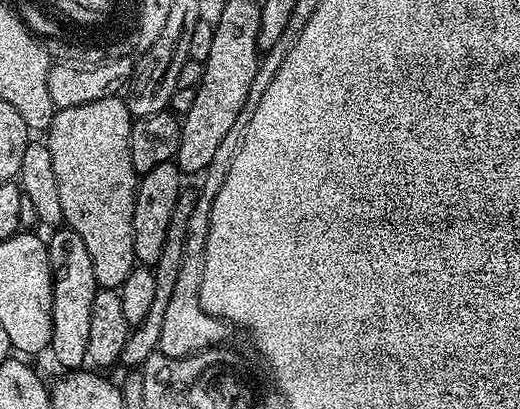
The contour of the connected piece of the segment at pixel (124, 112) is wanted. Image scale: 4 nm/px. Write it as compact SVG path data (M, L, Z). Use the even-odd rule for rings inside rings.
M114 96L91 100L91 104L79 104L75 108L57 110L47 131L51 164L55 164L55 180L59 184L59 204L63 204L64 225L79 232L79 237L83 239L87 253L91 256L91 264L95 267L97 285L103 290L120 291L123 280L131 276L135 265L133 217L139 176L131 164L129 147L129 133L134 121L124 101Z

